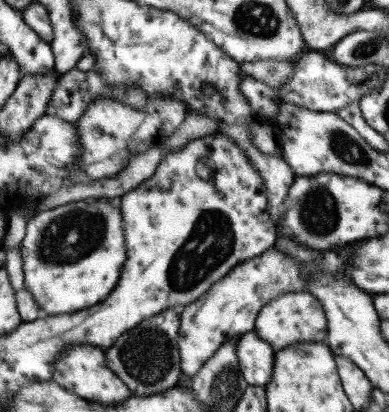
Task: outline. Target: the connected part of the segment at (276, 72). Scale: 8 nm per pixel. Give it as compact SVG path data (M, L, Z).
M260 59L254 63L239 63L242 75L250 76L256 81L261 81L264 85L273 90L279 89L281 83L291 76L293 63L284 61L271 61L271 59Z

